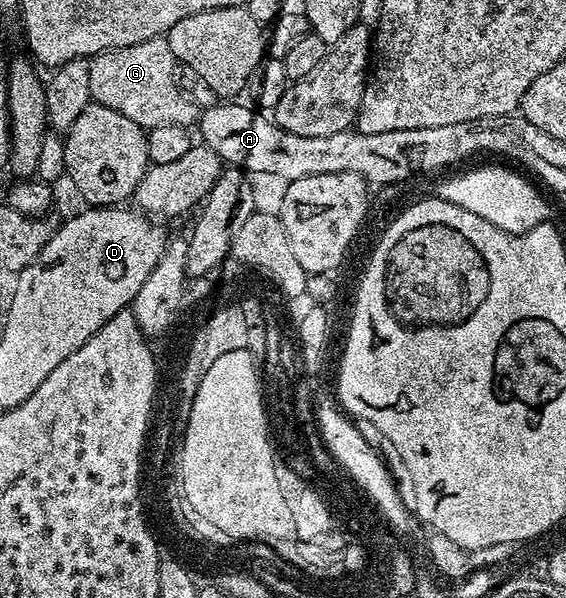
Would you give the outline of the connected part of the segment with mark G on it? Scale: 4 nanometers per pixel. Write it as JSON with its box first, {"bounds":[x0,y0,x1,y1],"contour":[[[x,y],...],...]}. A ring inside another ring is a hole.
{"bounds":[89,37,199,131],"contour":[[[165,37],[147,39],[143,43],[135,43],[135,47],[109,49],[89,61],[93,101],[103,107],[111,107],[111,111],[119,111],[119,115],[127,115],[131,123],[139,123],[146,131],[168,125],[192,126],[192,121],[194,124],[198,120],[199,109],[185,98],[184,91],[177,86],[177,69],[179,70],[178,62]]]}

